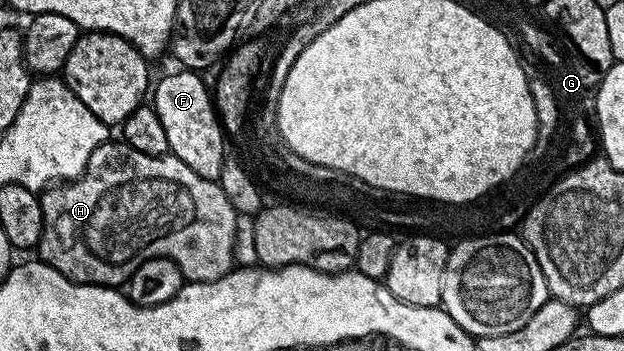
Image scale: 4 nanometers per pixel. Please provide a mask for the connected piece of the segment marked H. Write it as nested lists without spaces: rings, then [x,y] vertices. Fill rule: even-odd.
[[[111,140],[92,152],[81,176],[41,191],[40,197],[42,235],[36,247],[37,257],[74,282],[118,288],[144,260],[153,258],[173,258],[186,282],[220,280],[220,276],[235,269],[234,241],[240,215],[228,204],[228,196],[224,196],[215,179],[192,172],[184,160],[172,153],[148,156],[126,142]]]

